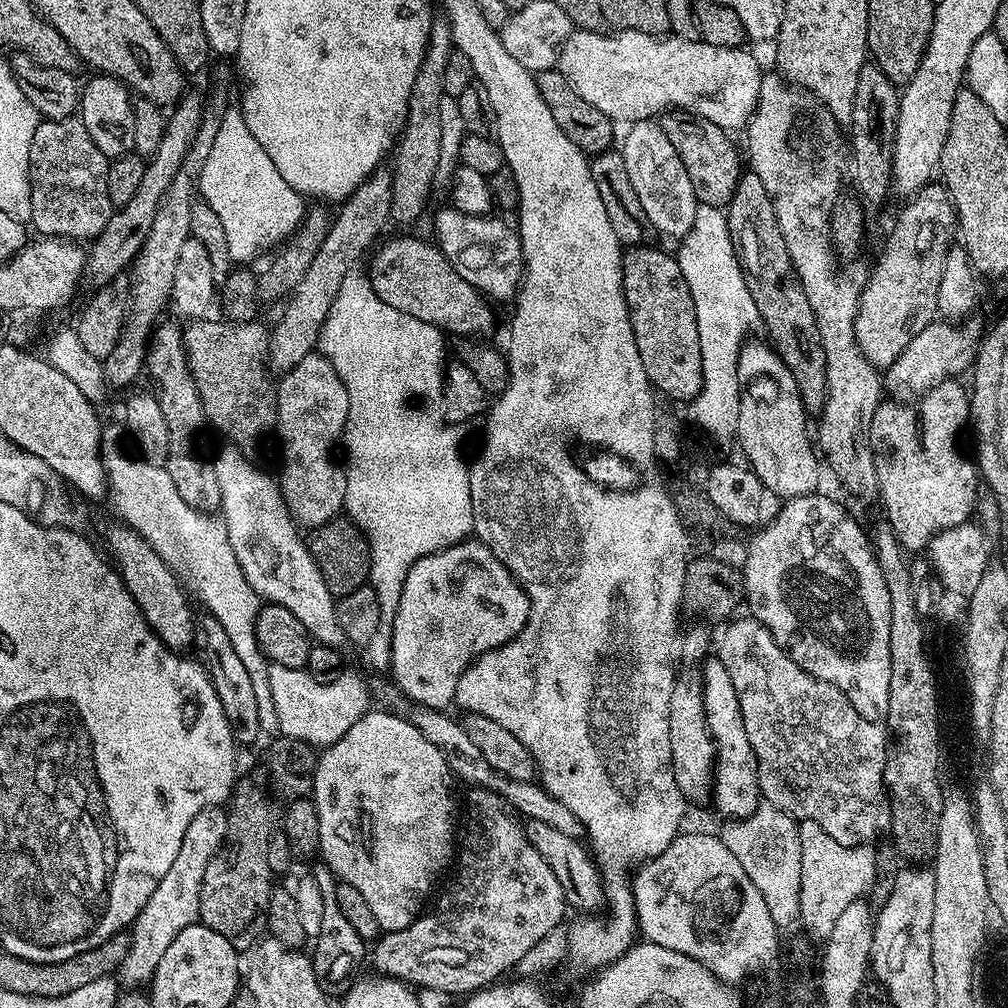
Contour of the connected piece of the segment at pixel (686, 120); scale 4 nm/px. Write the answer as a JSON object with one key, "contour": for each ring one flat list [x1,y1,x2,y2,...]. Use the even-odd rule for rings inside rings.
{"contour":[[683,110,665,111,659,117,658,123,662,130,666,130,666,138,670,138,674,150,678,150,678,158,682,158,686,174,690,174,697,201,710,208,727,205,742,175,742,156,741,153,740,156,736,153,735,146,728,141,729,133,714,122,703,120,701,116]]}

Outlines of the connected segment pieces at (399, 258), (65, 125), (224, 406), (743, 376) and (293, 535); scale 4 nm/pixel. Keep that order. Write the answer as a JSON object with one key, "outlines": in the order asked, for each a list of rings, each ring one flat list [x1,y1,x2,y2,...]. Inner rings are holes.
{"outlines":[[[400,236,397,240,388,240,373,254,372,261,369,262,368,268,366,267,366,275,382,302,389,303,390,306,396,307,399,311,404,311,414,318,421,319,422,322,430,323,436,328,443,330,445,333,450,334,450,332,457,332,460,338,484,338,482,336,486,335,492,328,491,306,493,307,493,305,489,303,483,292,479,292,474,286,470,286,470,282,466,282,462,278,462,274,458,274,458,270,454,270,454,266,450,266,446,254,442,254,442,250,435,243,429,242,429,244,427,244,426,241,415,240,412,236]],[[79,115,67,116,61,120,41,119,30,142,26,169,26,191,30,194,32,207,31,227,36,227,41,237,59,236,77,242,88,242,96,237,114,211,110,194,106,190,109,163,109,157,104,156,102,150,98,150,98,146,94,146,94,138,90,138]],[[208,318,191,319,181,331,184,349,187,352,188,369,198,386,200,401,203,403,204,415,224,433,228,434,238,444,252,442,268,433,275,427,276,422,276,394,275,383,271,381,268,367,268,338,269,329,260,324,261,321,238,323,233,320,208,321]],[[745,343,738,358,740,417,735,439,740,440,743,459,771,495,773,492,779,498,787,498,815,493,821,461,810,435,810,416,804,411,798,386,775,348,767,343,752,343]],[[230,447,214,456,212,465,222,490,220,512,226,534,246,582,250,582,256,595,267,603,286,606,286,610,306,626,315,643,343,649,346,637,336,617,336,600,310,554,305,537,296,533,297,525,288,514,279,483,262,469,255,468,239,452,239,447]]]}

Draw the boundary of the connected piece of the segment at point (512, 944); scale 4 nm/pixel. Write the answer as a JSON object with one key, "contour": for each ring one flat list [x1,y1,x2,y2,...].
{"contour":[[472,788,469,793,468,821,462,824,463,835,459,837,458,855,454,860,456,877,449,882,448,892,435,897,437,900,432,912,425,911,402,930,384,932,371,945,370,964,372,960,376,967,373,969,379,975,393,976,417,989,433,988,453,994,471,994,497,983,503,972,511,973,543,936,561,927,563,920,560,919,566,909,562,885,558,883,558,878,554,878,554,870,546,866,546,858,534,850,525,825,519,824,521,821,514,815,513,809,498,793,489,788]]}

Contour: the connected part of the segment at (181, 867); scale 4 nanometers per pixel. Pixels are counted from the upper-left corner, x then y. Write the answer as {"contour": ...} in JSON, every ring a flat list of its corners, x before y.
{"contour":[[213,806,198,810,190,826,186,826,186,834,182,834,182,847,178,850,178,858,174,858,174,866,166,870,166,878,158,882,154,894,150,894,146,906,142,906,136,920,130,925,130,946,118,969,121,985,147,985,154,970,158,970,162,954,166,954,166,946,170,946,170,942,174,942,174,938,178,938,178,934,182,934,186,926,199,921,202,874,206,874,210,858,214,858,214,854,222,846,227,825,227,811,223,807]]}

